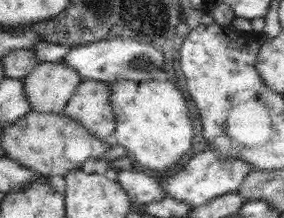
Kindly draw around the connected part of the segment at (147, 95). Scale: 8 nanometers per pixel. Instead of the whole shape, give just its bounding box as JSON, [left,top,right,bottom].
[107,78,195,172]

